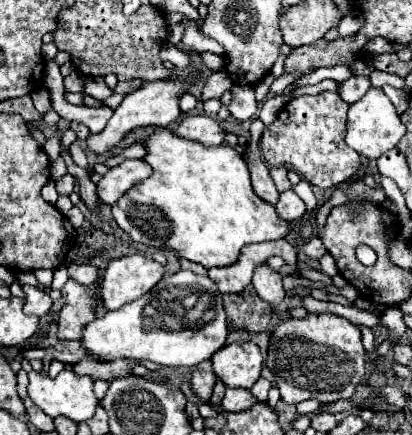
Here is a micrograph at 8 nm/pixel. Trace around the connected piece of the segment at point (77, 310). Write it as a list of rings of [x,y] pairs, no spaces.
[[[68,279],[64,289],[64,307],[58,319],[58,337],[60,339],[80,339],[80,331],[96,317],[96,299],[88,287],[80,287],[74,279]]]

